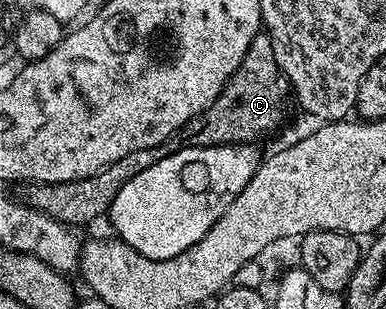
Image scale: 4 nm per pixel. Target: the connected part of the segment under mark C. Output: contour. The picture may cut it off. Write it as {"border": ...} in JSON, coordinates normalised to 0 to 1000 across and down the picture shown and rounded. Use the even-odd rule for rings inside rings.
{"border":[[[689,107],[668,110],[658,133],[648,133],[648,159],[637,159],[637,184],[627,184],[627,210],[596,249],[596,262],[575,288],[567,314],[526,359],[508,372],[482,408],[472,414],[474,472],[482,476],[573,476],[598,463],[661,466],[663,450],[715,424],[746,385],[746,356],[762,346],[762,311],[746,256],[720,223],[720,197],[710,197],[710,159],[705,123]]]}

